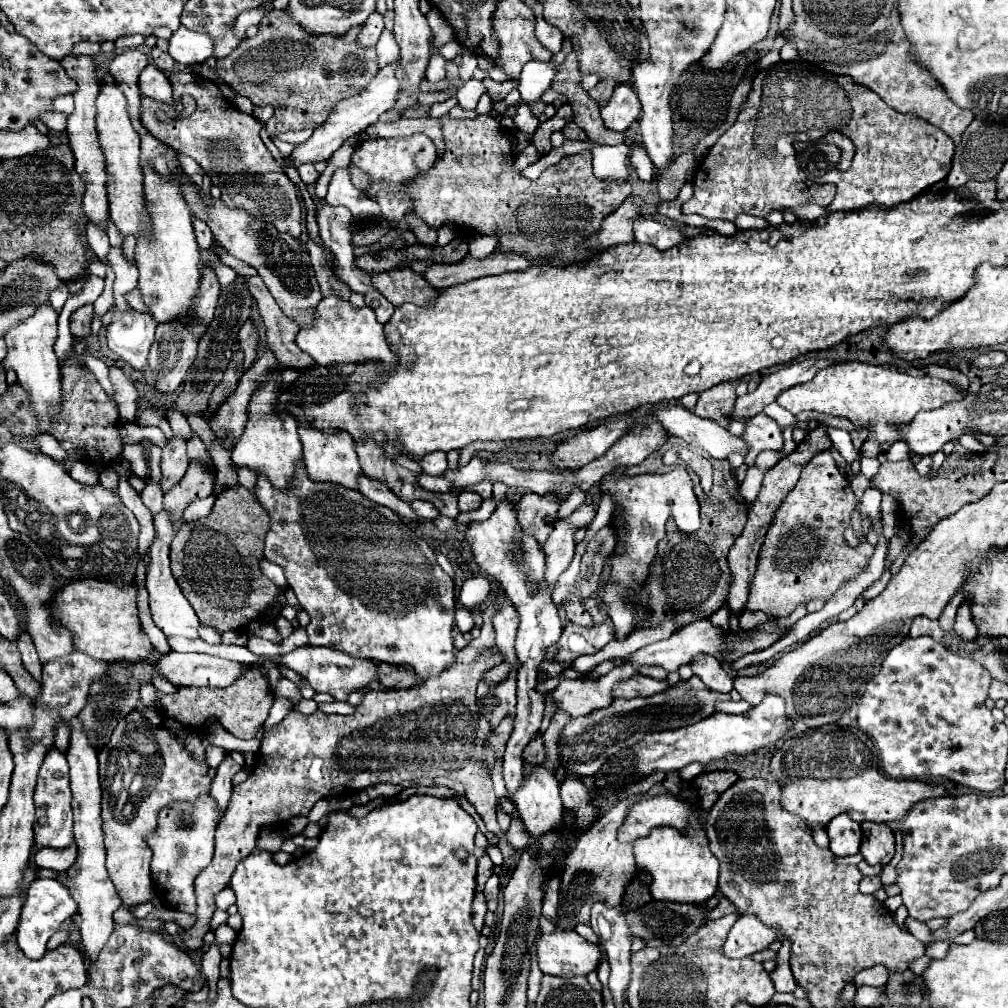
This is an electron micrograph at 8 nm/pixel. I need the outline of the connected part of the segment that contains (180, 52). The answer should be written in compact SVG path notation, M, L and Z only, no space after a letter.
M180 27L176 33L172 33L168 43L168 53L172 59L184 65L204 63L214 55L214 37L208 33L188 31L186 27Z

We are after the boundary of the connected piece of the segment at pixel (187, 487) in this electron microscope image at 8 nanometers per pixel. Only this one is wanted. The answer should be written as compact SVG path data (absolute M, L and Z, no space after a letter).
M196 459L196 461L190 461L190 467L188 467L186 475L182 477L182 481L178 485L174 485L174 489L164 493L164 507L172 509L172 513L176 517L174 529L180 527L182 511L184 511L184 505L188 505L188 501L192 501L196 497L212 495L214 479L216 479L216 469L214 469L212 459L210 461Z

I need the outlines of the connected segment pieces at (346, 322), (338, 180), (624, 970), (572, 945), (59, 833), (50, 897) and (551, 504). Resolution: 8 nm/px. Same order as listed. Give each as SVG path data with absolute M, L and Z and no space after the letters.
M324 297L314 307L314 319L310 325L302 325L296 335L296 345L306 351L316 363L358 363L358 361L382 361L384 367L396 363L396 355L388 349L382 325L376 321L372 309L354 307L350 301L340 297Z
M340 167L334 171L332 181L328 185L328 195L324 197L324 203L348 207L356 221L380 217L380 213L382 213L380 205L374 199L366 197L364 191L360 191L352 185L348 167Z
M604 901L592 905L590 925L600 939L600 945L610 963L610 989L616 1005L622 1005L630 983L630 945L632 933L618 907L608 907Z
M556 929L538 937L536 955L542 973L572 977L586 975L598 967L600 947L588 943L576 931Z
M52 747L42 761L38 783L34 791L34 803L36 803L36 823L34 823L34 843L36 847L54 847L54 849L66 849L74 843L74 831L72 831L72 805L70 805L70 789L68 789L68 761L64 753L56 747Z
M36 879L28 887L28 897L20 913L20 925L16 931L18 947L28 959L42 959L46 953L46 941L58 931L60 923L76 913L76 903L72 901L68 889L56 879Z
M526 493L516 505L516 519L520 525L520 531L524 535L536 537L538 545L542 547L548 533L552 531L554 521L558 519L558 509L560 509L560 495L556 493Z

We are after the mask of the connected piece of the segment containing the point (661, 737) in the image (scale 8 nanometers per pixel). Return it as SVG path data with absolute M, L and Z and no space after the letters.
M768 695L760 705L752 707L750 711L742 715L726 715L726 713L714 713L694 725L674 729L674 731L660 731L646 735L634 749L636 757L628 757L620 761L622 767L630 767L632 761L636 761L636 769L640 769L640 777L650 775L656 769L662 771L672 771L672 769L682 769L692 761L698 763L708 763L712 759L720 759L728 753L750 753L756 751L768 743L778 741L786 733L786 709L784 701L776 695Z

